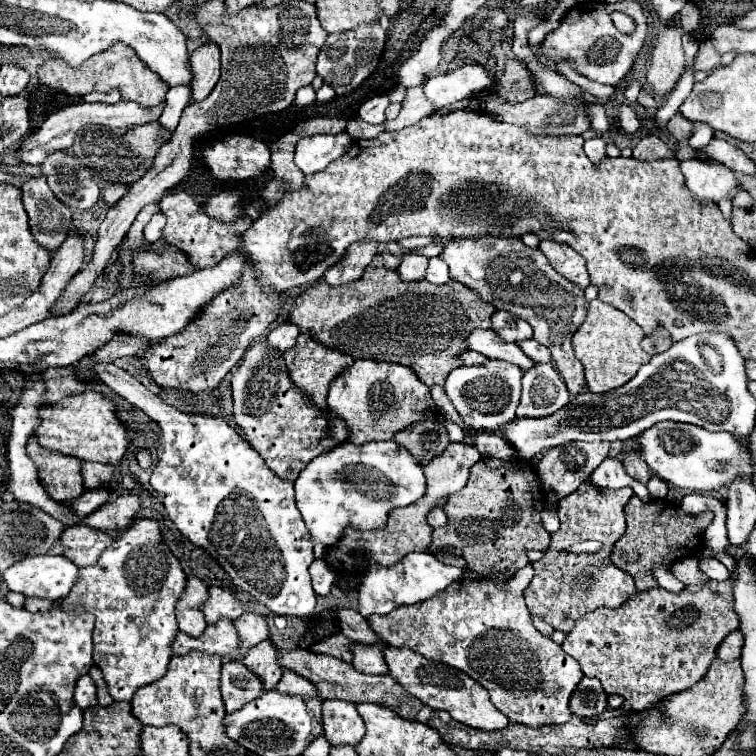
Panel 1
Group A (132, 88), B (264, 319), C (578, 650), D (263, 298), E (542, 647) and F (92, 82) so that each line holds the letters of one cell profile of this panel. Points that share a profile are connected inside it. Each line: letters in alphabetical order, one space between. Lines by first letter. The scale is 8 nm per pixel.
A F
B D
C
E

